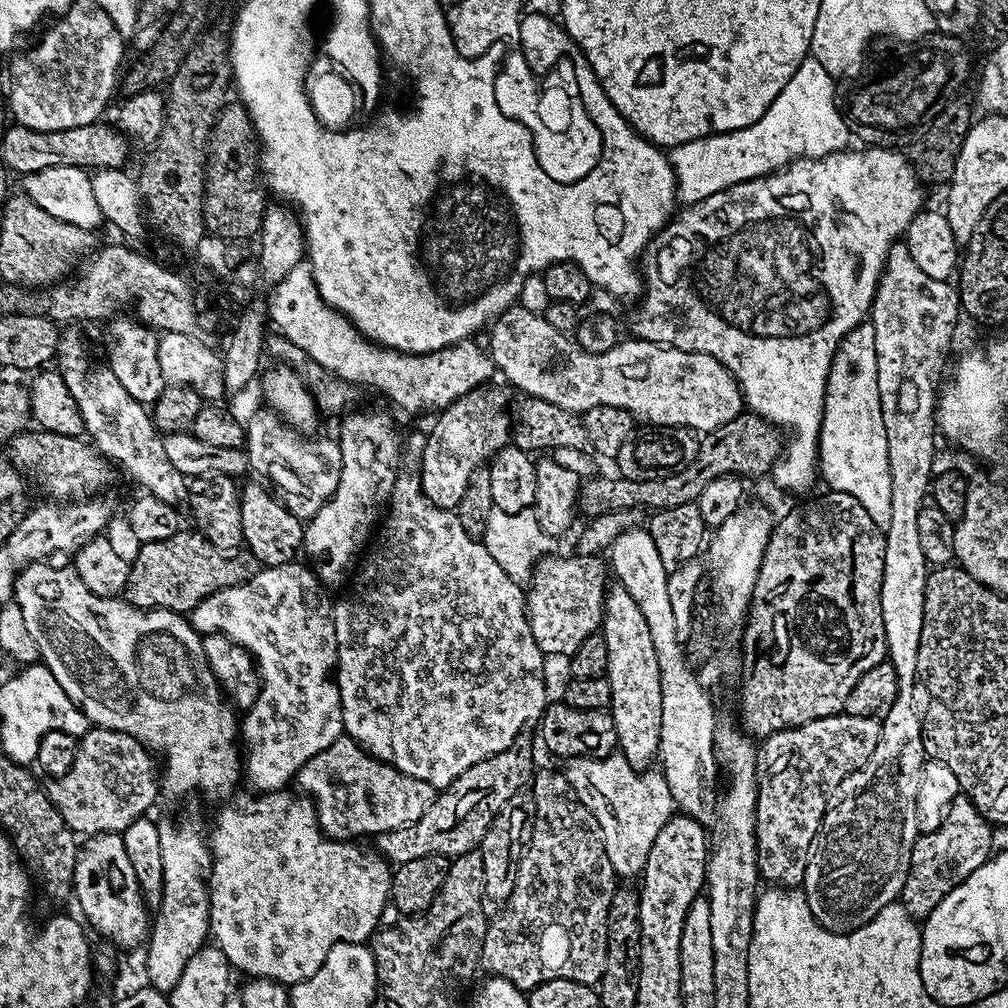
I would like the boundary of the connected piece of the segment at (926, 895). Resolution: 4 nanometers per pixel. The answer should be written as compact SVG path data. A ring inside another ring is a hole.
M961 794L954 798L942 826L917 836L902 893L902 904L904 900L904 908L913 916L913 921L927 920L938 902L950 894L950 890L957 888L966 878L970 878L970 874L974 874L974 870L978 870L978 866L989 860L994 852L992 832L993 825L989 824L972 800Z

